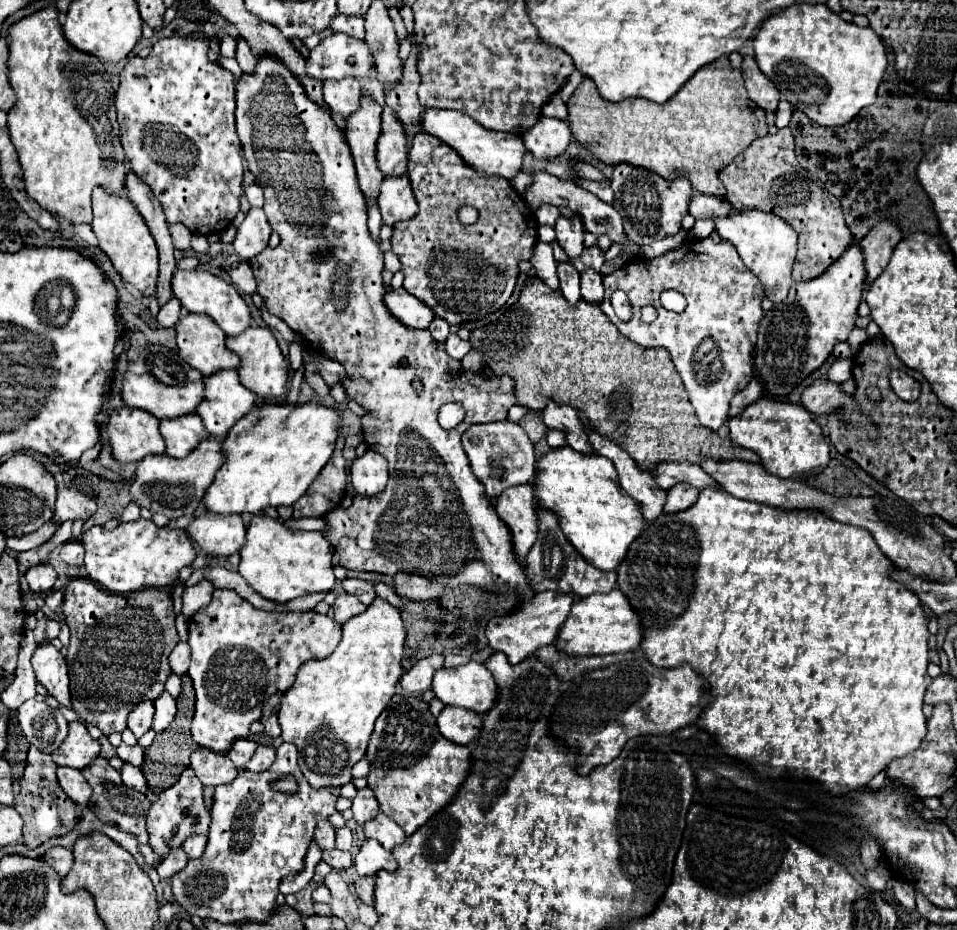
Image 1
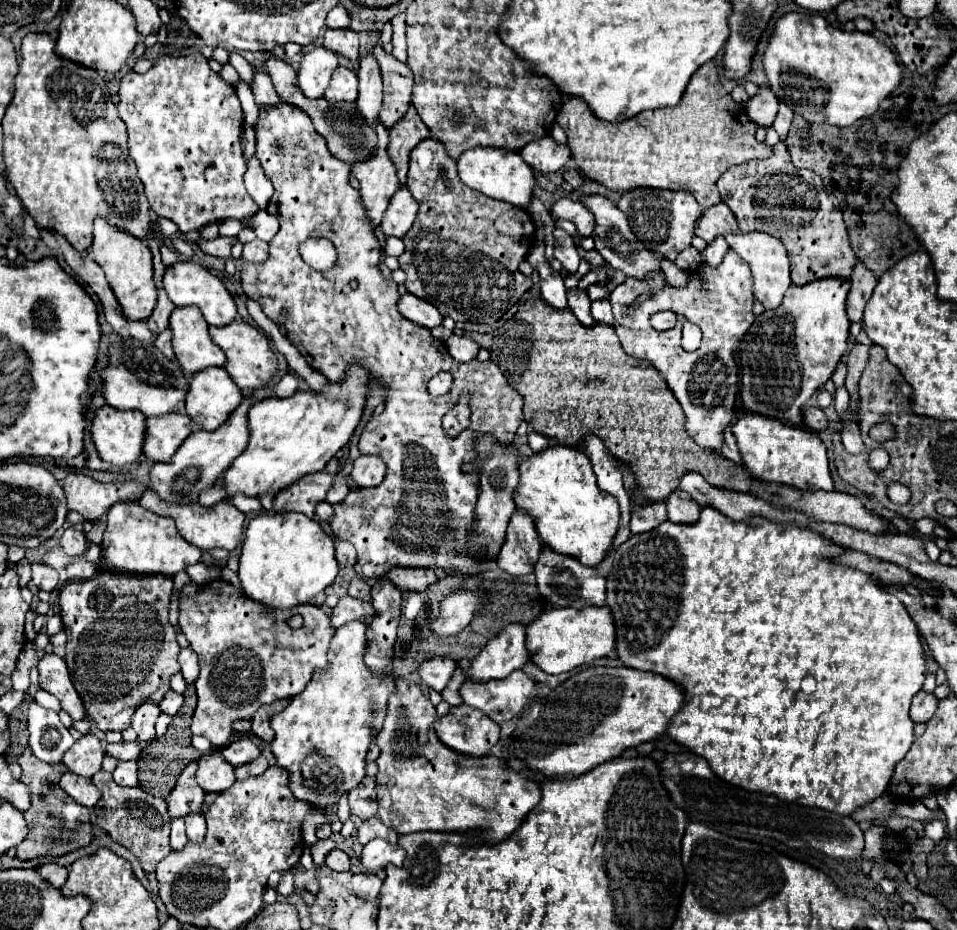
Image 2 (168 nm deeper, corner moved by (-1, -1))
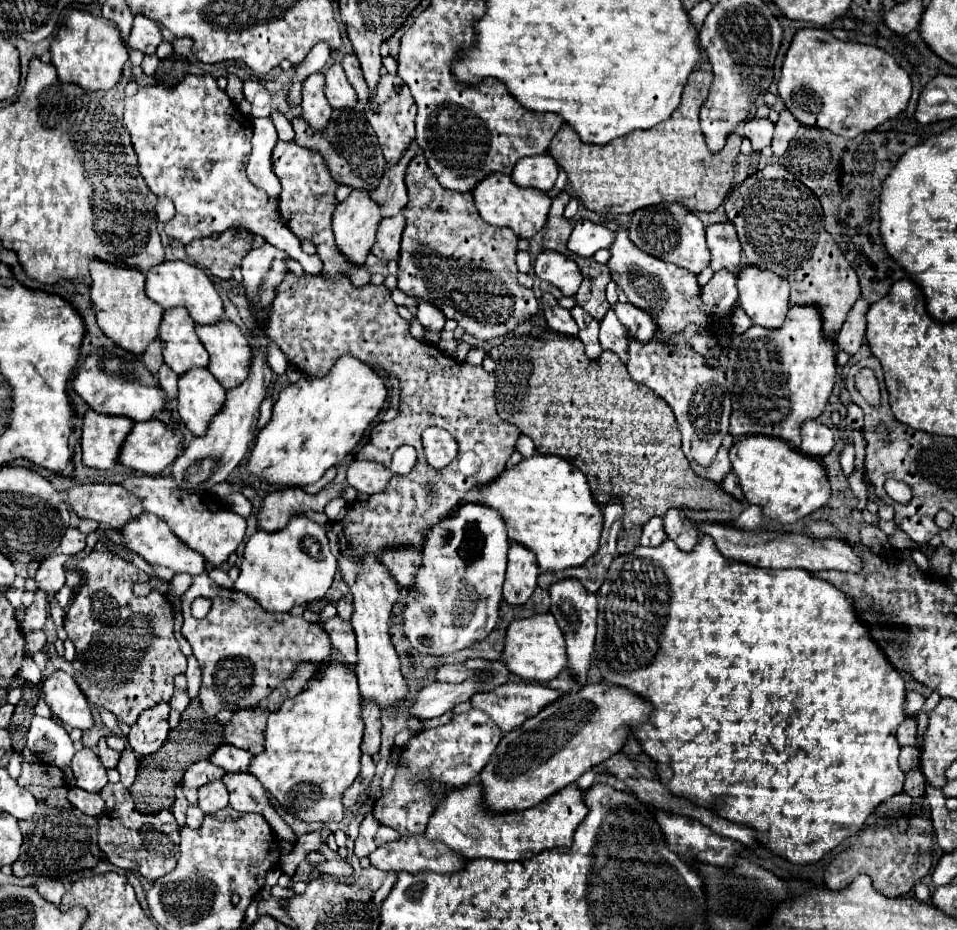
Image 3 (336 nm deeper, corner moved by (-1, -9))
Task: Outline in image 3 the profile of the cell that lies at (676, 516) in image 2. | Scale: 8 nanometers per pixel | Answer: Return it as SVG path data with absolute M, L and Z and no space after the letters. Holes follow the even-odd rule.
M670 509L666 513L666 517L664 517L664 531L666 531L668 539L674 541L678 545L678 549L682 549L682 551L694 549L694 545L698 541L696 527L678 509Z

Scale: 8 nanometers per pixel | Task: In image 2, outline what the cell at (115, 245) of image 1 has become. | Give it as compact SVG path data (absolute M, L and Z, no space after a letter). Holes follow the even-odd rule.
M104 217L94 219L94 243L92 243L92 259L104 269L106 279L116 293L122 311L128 319L140 321L150 317L152 309L156 307L156 285L152 281L152 253L146 241L110 225Z

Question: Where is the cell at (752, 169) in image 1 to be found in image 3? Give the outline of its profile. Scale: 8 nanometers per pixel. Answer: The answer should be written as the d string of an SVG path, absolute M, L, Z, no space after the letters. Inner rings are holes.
M774 163L750 175L726 197L726 215L738 231L746 265L758 265L788 279L790 305L818 307L824 337L834 339L848 311L860 297L860 285L836 241L824 229L822 207L816 195L790 175L784 165Z

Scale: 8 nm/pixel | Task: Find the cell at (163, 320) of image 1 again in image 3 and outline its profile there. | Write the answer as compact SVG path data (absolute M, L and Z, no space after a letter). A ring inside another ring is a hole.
M162 365L158 373L158 385L162 385L162 391L166 393L166 405L176 397L176 383L178 383L178 375L170 371L170 367Z

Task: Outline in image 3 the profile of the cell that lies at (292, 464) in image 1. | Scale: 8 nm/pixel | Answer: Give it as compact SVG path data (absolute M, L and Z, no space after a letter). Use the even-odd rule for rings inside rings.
M352 355L340 357L326 377L308 377L308 375L300 377L296 383L280 391L280 397L274 403L270 423L258 433L254 441L252 455L246 461L246 471L256 477L268 479L270 483L298 485L298 487L316 483L326 469L338 465L348 453L354 451L354 447L362 441L370 423L382 411L386 397L388 391L382 377Z

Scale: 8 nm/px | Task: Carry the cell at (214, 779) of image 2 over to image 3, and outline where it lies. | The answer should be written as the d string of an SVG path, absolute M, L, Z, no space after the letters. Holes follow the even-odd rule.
M212 781L198 791L198 807L206 815L212 815L218 809L224 809L226 805L228 805L228 791L222 785L222 781Z

